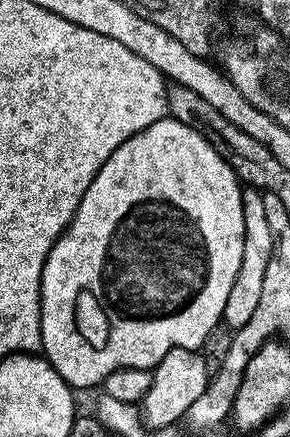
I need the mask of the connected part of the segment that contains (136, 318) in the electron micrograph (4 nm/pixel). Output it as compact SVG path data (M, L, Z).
M171 117L160 123L152 122L150 129L126 141L126 145L119 147L106 161L94 177L86 197L82 197L82 205L74 221L54 245L42 273L42 355L67 381L69 387L77 392L84 391L87 387L99 388L111 375L122 369L152 371L171 351L200 351L203 348L203 343L215 333L216 326L219 328L224 322L226 301L230 301L234 281L238 281L238 272L242 269L246 253L246 217L249 214L244 208L243 190L245 188L234 169L212 148L210 141Z

